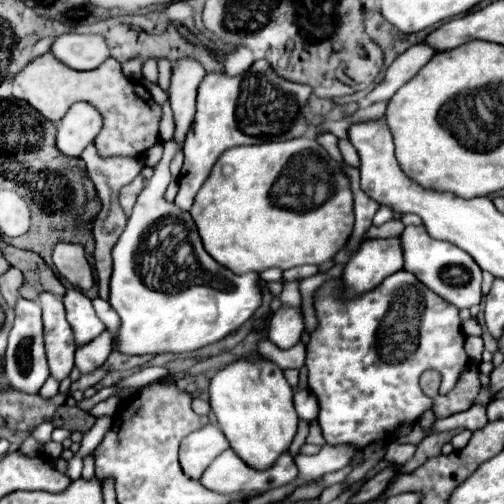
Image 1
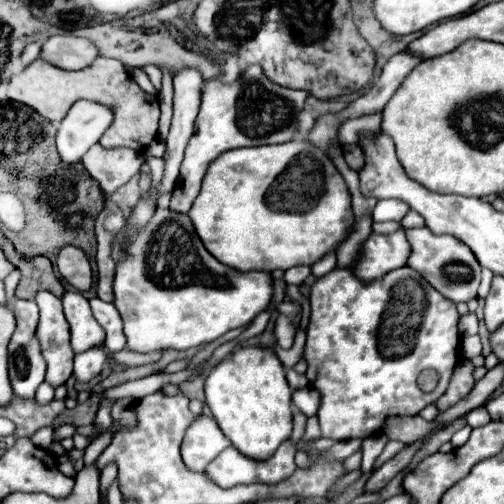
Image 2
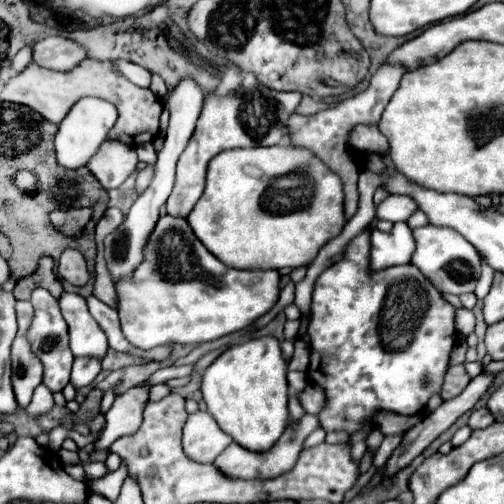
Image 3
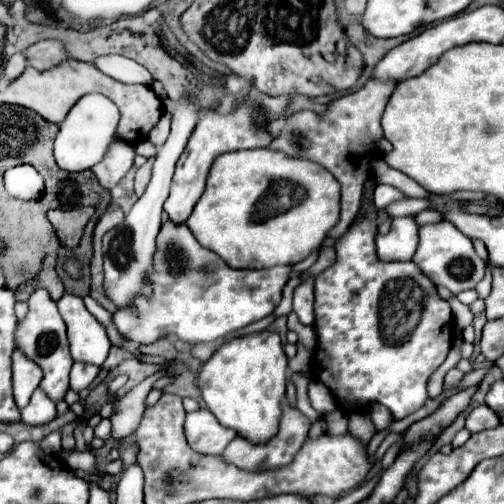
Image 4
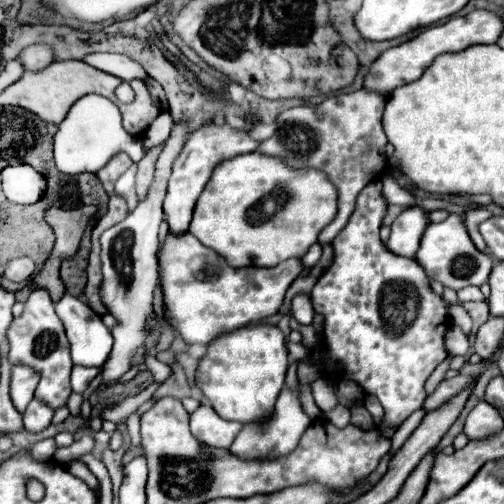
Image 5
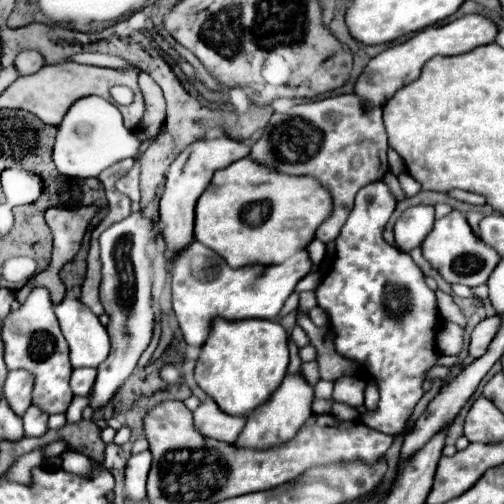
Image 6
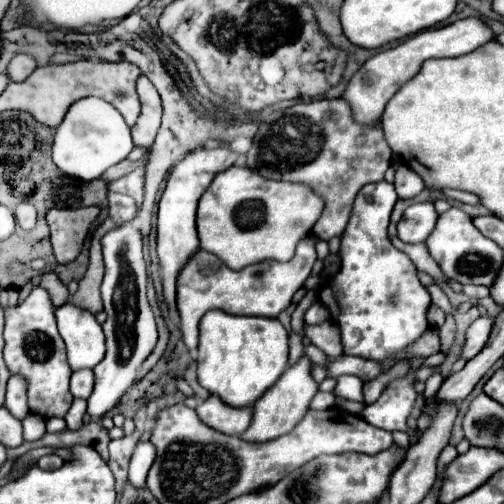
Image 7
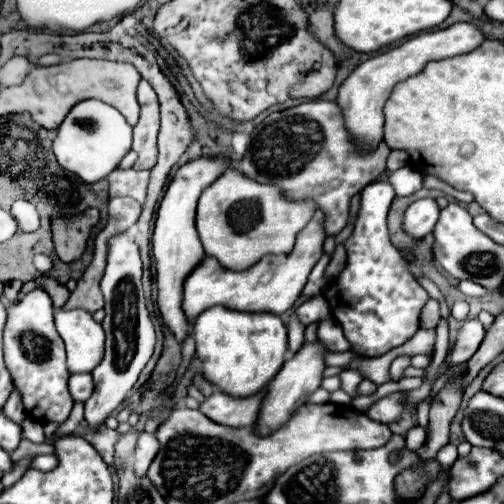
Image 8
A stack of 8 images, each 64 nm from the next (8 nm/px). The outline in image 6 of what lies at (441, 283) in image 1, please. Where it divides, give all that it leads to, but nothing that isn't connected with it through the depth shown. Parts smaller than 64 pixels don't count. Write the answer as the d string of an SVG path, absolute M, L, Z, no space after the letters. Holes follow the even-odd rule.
M452 210L442 220L436 220L432 232L424 238L420 248L422 248L424 258L430 262L430 266L434 270L438 270L440 276L446 282L466 284L466 286L472 286L472 288L480 286L480 284L486 284L488 276L492 274L496 264L500 262L500 258L496 256L496 250L488 248L488 244L484 244L482 240L478 240L472 234L472 228L468 226L466 216L458 210Z

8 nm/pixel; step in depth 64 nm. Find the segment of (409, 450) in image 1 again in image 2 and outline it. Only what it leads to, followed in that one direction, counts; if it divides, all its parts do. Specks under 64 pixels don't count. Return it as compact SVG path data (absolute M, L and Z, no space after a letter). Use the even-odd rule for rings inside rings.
M389 440L383 449L381 455L374 463L374 469L380 468L385 462L393 458L398 452L400 452L406 445L401 443L397 444L394 440Z

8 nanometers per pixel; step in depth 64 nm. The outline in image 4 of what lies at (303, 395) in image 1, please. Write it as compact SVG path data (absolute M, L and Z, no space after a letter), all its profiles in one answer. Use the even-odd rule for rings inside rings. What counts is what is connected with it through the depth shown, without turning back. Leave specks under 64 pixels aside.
M312 380L312 382L308 384L308 398L310 398L312 408L314 408L320 416L336 410L336 400L334 400L334 396L332 396L330 390L328 390L322 382L318 382L318 380Z

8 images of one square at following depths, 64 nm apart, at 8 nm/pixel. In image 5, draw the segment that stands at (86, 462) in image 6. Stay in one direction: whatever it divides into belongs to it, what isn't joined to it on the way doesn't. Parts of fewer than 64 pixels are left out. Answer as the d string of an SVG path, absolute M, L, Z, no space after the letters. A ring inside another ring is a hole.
M72 460L72 462L68 462L68 472L72 472L74 476L78 476L78 478L82 478L92 490L96 492L98 498L100 498L100 484L98 484L98 480L96 480L96 476L82 464L82 462L76 462L76 460Z

